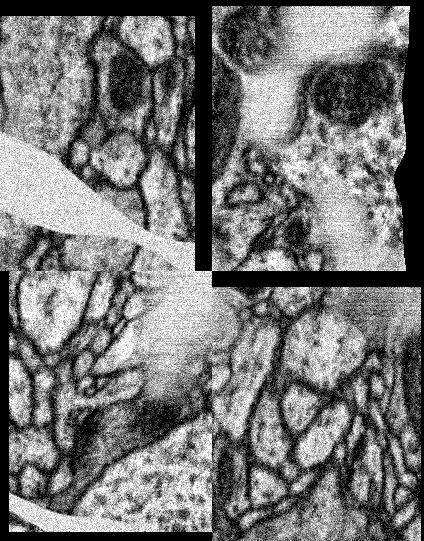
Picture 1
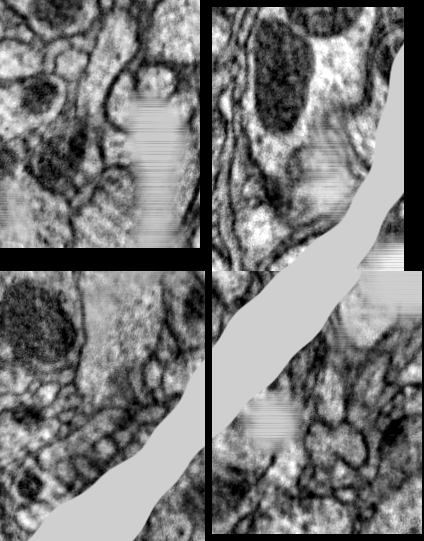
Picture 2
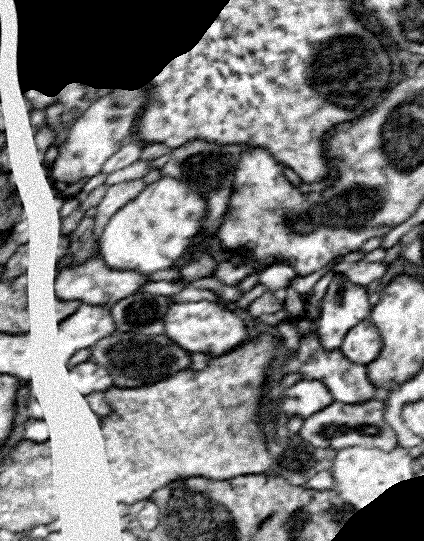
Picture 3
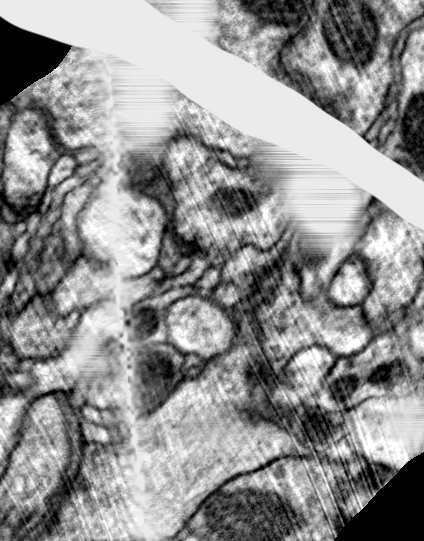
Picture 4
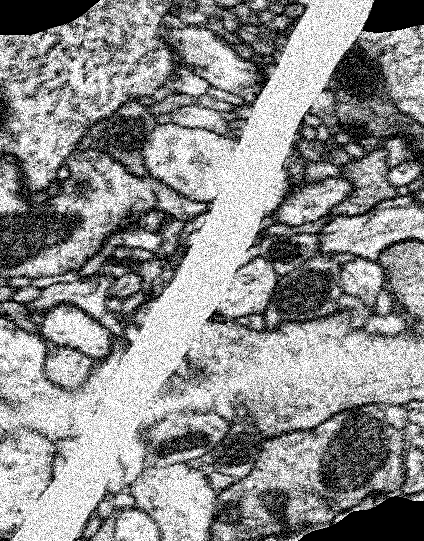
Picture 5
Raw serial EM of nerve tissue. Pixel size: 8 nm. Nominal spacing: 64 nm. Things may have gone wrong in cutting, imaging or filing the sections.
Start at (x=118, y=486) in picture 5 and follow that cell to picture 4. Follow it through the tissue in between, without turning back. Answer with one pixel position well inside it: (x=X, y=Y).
(x=423, y=338)

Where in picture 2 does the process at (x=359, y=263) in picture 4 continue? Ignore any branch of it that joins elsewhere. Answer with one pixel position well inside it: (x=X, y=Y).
(x=156, y=83)

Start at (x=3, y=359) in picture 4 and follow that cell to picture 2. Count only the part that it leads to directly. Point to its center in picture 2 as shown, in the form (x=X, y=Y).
(x=341, y=476)

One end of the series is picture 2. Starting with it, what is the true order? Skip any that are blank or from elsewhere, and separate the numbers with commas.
2, 1, 5, 3, 4

